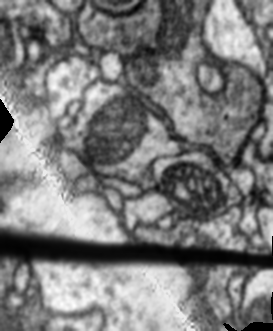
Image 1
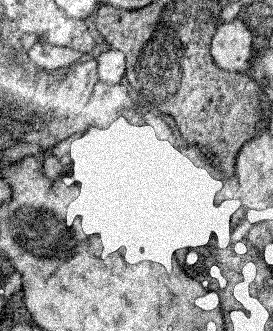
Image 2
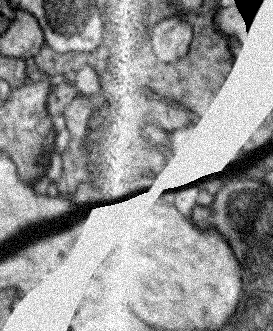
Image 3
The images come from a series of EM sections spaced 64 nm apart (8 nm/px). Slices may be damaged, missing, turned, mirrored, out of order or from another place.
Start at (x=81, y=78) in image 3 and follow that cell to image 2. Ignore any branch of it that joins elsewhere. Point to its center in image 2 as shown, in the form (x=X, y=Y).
(x=112, y=65)

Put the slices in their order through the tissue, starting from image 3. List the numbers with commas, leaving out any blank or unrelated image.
3, 1, 2

